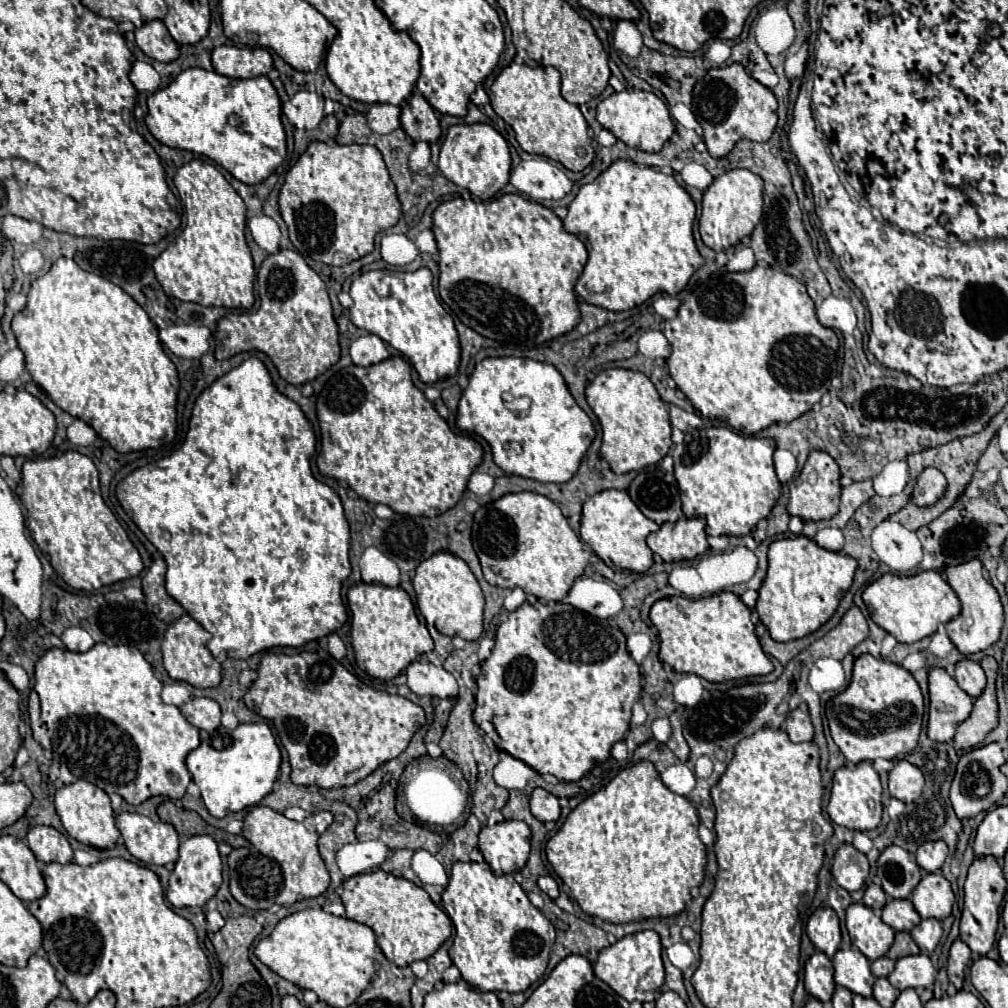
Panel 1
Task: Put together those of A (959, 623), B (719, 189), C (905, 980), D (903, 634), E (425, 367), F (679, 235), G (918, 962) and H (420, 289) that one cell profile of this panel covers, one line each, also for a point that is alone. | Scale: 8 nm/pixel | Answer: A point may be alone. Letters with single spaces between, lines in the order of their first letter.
A
B
C G
D
E H
F

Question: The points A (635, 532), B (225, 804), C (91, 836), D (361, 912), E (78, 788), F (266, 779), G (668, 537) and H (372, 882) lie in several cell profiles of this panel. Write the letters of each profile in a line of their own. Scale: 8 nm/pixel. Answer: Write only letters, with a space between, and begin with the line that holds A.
A
B F
C E
D H
G

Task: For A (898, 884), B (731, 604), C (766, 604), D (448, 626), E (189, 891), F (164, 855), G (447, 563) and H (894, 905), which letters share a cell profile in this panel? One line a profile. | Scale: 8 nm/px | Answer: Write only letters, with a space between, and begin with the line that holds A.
A
B
C
D G
E
F
H

